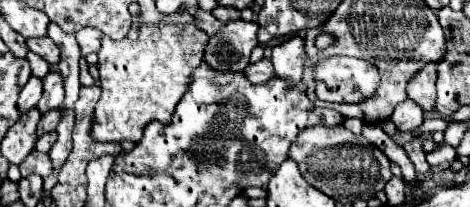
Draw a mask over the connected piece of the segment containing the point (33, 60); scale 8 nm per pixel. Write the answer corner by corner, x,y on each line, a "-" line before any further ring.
28,52
28,54
26,54
26,60
30,62
32,76
36,76
36,78
44,78
44,76
50,72
50,64
46,64
46,60
42,60
38,54

